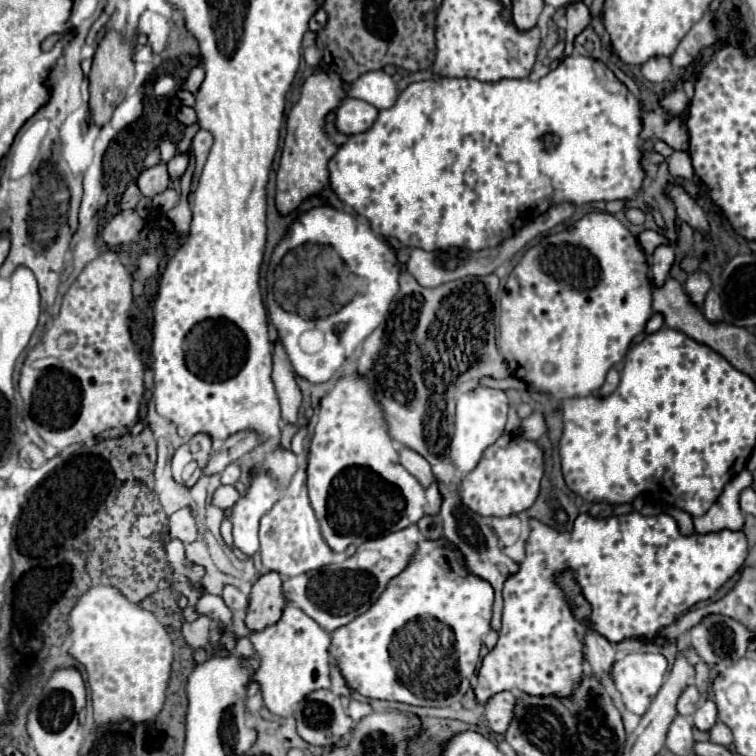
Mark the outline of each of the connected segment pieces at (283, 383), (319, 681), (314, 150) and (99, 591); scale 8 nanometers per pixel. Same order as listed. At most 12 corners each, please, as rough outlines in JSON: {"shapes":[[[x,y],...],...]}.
{"shapes":[[[281,342],[273,354],[273,382],[283,422],[297,424],[301,390]],[[287,604],[249,634],[265,706],[329,688],[329,634]],[[335,72],[305,80],[287,116],[277,208],[329,184],[323,122],[345,96]],[[111,586],[71,610],[97,724],[155,720],[173,644]]]}

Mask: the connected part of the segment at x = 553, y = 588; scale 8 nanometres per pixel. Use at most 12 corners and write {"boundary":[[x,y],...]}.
{"boundary":[[669,514],[573,532],[529,518],[475,696],[569,696],[583,624],[609,642],[653,636],[709,600],[743,532],[679,534]]}

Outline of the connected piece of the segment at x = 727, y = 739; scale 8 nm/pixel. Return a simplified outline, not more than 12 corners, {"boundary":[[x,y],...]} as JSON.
{"boundary":[[723,722],[709,730],[709,740],[721,746],[733,742],[731,730]]}

